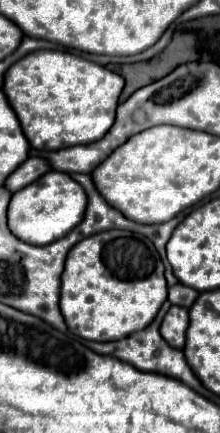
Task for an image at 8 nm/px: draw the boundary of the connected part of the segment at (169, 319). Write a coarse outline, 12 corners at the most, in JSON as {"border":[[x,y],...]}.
{"border":[[172,306],[160,334],[172,348],[184,348],[188,310]]}

